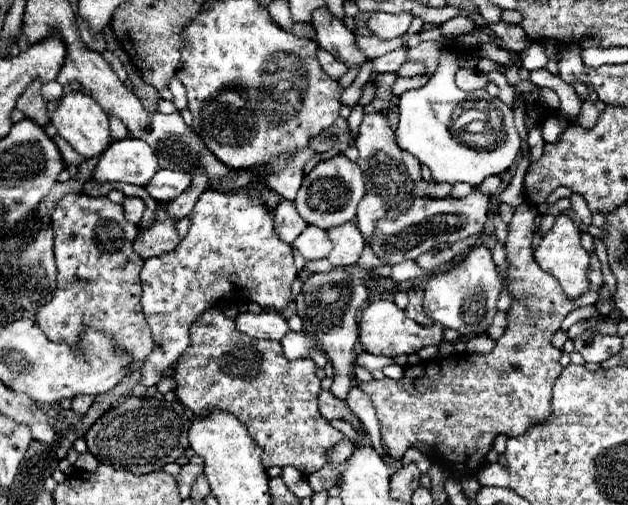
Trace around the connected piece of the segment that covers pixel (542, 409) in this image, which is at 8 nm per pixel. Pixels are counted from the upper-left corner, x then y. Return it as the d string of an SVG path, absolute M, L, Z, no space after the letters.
M519 205L515 209L515 215L509 223L509 235L505 243L505 255L509 263L509 293L513 297L511 309L507 311L507 329L501 339L495 341L495 347L491 353L453 353L445 359L435 357L429 361L419 361L415 365L407 365L403 379L393 381L389 377L383 379L373 379L369 383L361 383L359 387L371 397L379 425L381 425L381 441L383 449L389 457L399 459L405 455L409 447L415 443L425 443L429 445L435 453L441 457L439 463L447 471L455 471L455 479L475 477L485 465L487 465L487 453L493 447L493 439L497 435L507 435L507 437L517 437L523 435L529 427L537 423L545 423L547 417L551 415L551 389L555 379L561 375L563 367L559 363L561 351L551 345L553 333L559 329L561 321L565 319L567 313L585 307L585 305L595 305L599 301L599 291L603 287L601 279L601 263L597 255L591 255L591 265L589 265L589 289L579 295L579 297L567 297L559 283L549 275L543 273L541 267L533 259L533 249L531 249L531 239L537 229L535 219L539 211L535 205Z

